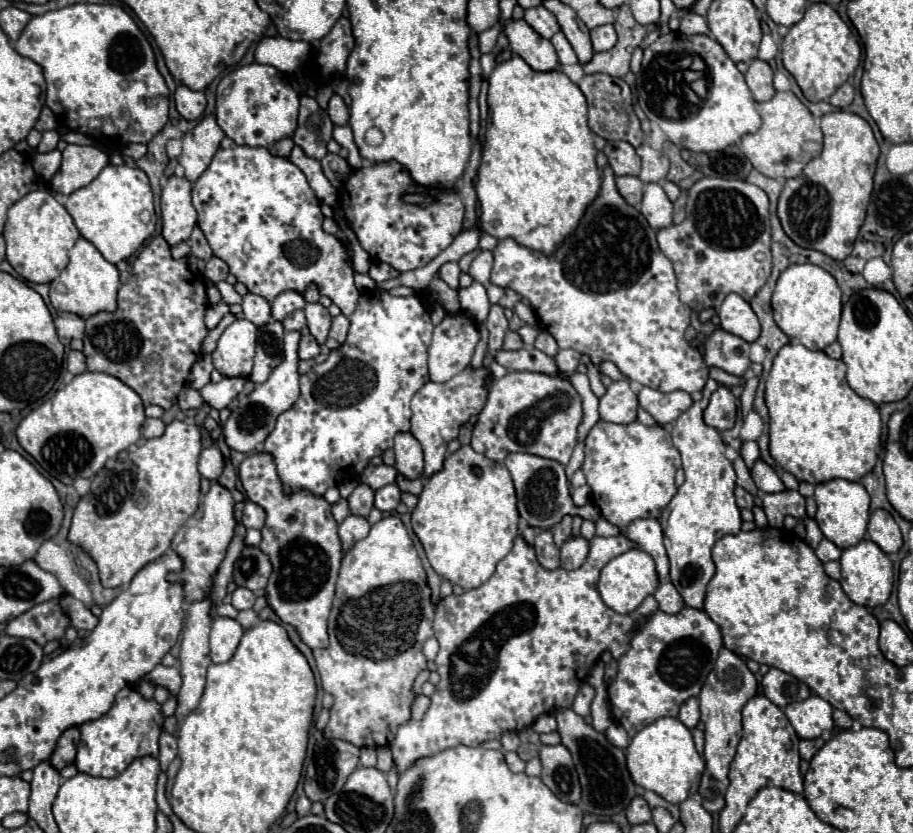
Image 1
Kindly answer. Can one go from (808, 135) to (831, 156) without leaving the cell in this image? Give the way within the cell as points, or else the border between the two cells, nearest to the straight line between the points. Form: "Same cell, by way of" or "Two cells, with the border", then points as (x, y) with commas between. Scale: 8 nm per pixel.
Two cells, with the border (790, 178), (800, 176), (806, 164), (822, 153), (823, 132), (819, 124)

